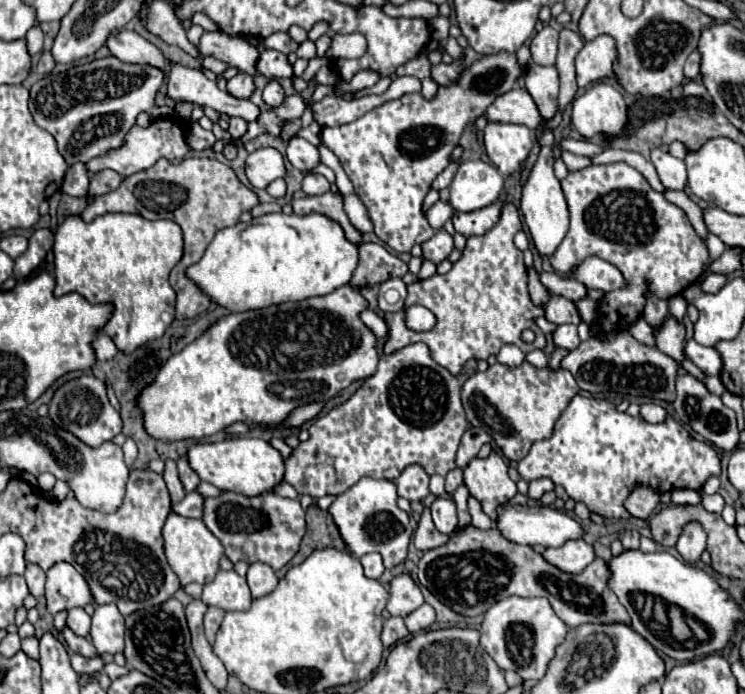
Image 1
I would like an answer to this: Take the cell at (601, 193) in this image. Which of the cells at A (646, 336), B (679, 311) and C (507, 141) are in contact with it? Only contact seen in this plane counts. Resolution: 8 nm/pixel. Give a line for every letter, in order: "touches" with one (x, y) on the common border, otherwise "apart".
A: touches (634, 321)
B: touches (675, 296)
C: apart

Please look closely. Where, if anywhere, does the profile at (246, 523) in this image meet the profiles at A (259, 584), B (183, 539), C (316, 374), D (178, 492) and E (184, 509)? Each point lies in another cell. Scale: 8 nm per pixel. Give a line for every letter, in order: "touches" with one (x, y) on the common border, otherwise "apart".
A: touches (265, 563)
B: touches (214, 535)
C: apart
D: apart
E: touches (202, 507)

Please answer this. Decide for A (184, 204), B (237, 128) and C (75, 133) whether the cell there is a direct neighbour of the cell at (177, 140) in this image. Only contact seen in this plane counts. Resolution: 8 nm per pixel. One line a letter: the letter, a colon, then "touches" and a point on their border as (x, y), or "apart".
A: touches (156, 161)
B: apart
C: touches (115, 148)

